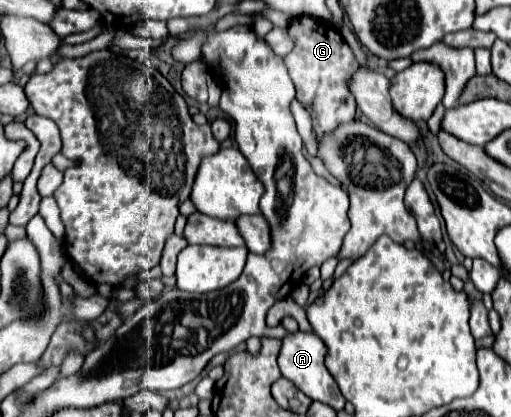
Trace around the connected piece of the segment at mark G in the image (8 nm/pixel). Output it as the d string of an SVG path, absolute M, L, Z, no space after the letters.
M298 16L288 22L286 30L294 40L294 48L284 56L284 64L288 66L288 74L296 86L296 100L310 112L314 136L320 142L324 134L336 130L336 126L354 120L356 100L350 94L346 80L356 72L358 62L352 48L330 22L312 16Z

